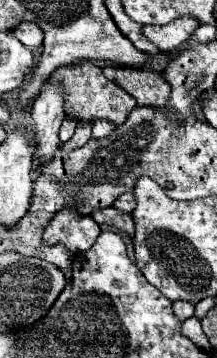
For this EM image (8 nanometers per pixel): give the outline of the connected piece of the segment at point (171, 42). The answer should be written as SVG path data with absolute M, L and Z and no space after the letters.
M179 17L169 25L143 25L143 35L161 51L171 53L175 51L183 41L187 41L195 29L199 27L197 19L191 17Z

